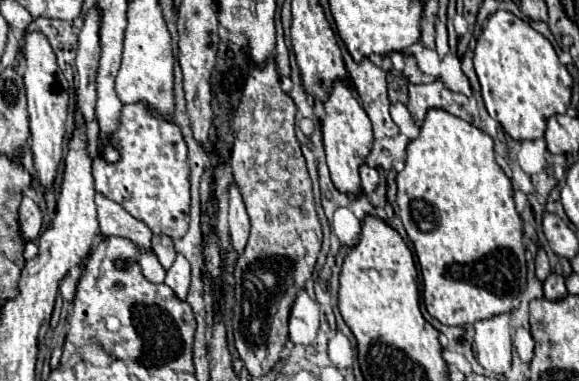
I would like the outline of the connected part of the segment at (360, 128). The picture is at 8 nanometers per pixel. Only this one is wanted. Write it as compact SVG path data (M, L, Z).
M336 80L332 84L332 90L328 94L328 100L324 102L324 120L322 120L322 134L324 134L324 150L328 168L332 174L332 182L338 190L346 194L356 194L360 190L360 176L358 168L366 160L370 148L372 148L372 126L366 110L362 108L360 100L354 94L354 88L350 84L344 84Z

